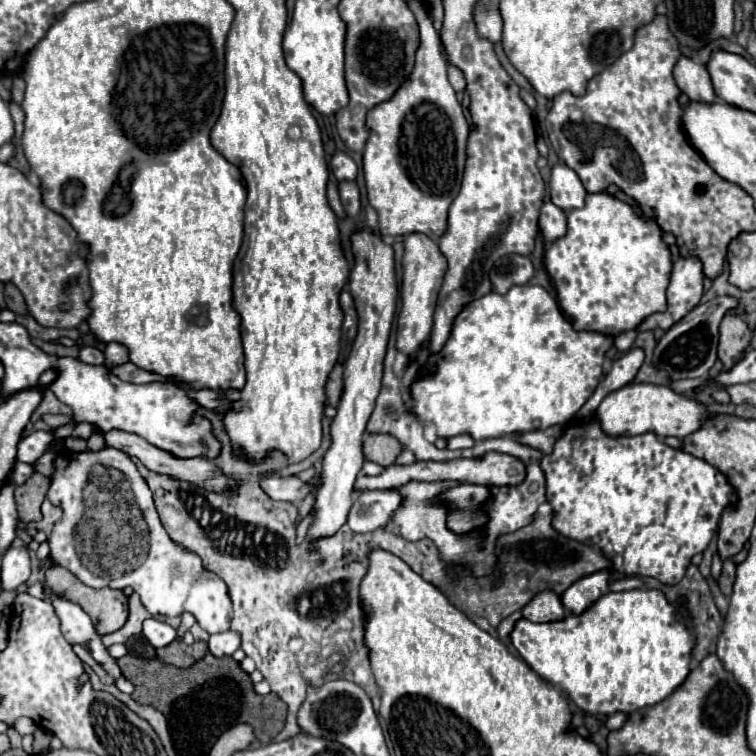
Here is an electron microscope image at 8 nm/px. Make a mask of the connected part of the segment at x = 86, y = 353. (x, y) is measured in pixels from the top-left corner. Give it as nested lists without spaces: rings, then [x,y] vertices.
[[[80,347],[80,361],[88,365],[104,365],[104,355],[96,347]]]

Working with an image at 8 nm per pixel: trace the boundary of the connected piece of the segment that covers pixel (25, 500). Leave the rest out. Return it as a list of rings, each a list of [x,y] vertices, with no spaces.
[[[34,473],[24,485],[16,487],[16,505],[18,505],[18,515],[22,523],[30,521],[40,521],[42,519],[42,499],[46,497],[46,491],[50,487],[50,479]]]

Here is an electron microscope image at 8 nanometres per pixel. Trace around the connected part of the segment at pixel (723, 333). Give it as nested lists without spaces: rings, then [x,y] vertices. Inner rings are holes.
[[[724,315],[720,323],[720,343],[718,343],[718,357],[724,363],[724,367],[730,367],[736,357],[742,355],[742,351],[748,347],[752,337],[752,331],[738,315]]]

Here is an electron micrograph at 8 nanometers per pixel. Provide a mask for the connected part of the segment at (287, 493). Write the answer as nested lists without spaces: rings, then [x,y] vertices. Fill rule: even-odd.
[[[264,475],[258,479],[260,489],[272,497],[272,499],[280,499],[280,501],[290,501],[290,503],[298,503],[302,501],[308,493],[314,491],[314,487],[308,487],[308,483],[296,479],[296,477],[274,477],[274,475]]]

